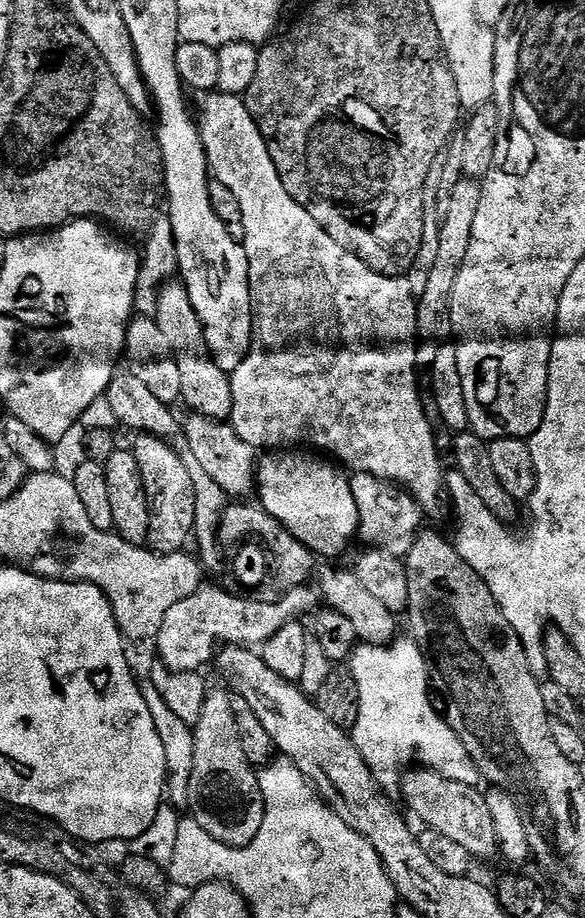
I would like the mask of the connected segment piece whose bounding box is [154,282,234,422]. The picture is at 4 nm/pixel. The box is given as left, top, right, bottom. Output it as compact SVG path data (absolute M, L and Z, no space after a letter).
M168 282L161 287L154 319L162 334L166 334L166 342L170 342L178 362L178 370L182 370L182 397L186 404L188 400L189 406L192 407L189 409L217 422L227 421L234 410L232 377L214 362L212 351L206 342L206 334L202 330L202 322L183 283Z

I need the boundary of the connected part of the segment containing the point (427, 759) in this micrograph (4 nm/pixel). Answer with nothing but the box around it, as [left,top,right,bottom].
[350,638,481,786]

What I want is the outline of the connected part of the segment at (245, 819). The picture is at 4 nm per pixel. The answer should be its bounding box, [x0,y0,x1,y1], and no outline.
[186,687,264,848]

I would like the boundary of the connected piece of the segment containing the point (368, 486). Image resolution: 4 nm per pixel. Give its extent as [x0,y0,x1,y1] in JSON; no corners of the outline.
[351,472,422,557]

